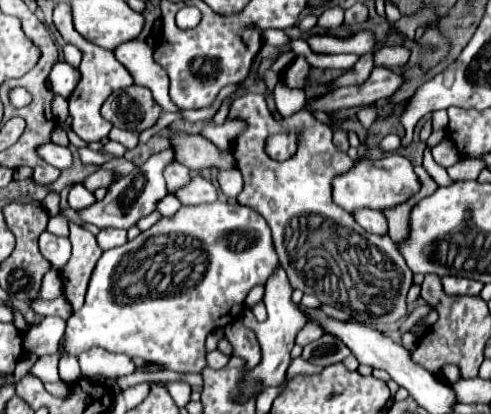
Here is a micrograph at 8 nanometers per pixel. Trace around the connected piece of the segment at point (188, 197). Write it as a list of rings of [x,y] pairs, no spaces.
[[[197,175],[197,177],[193,177],[193,179],[189,181],[189,185],[183,187],[183,191],[177,193],[177,199],[179,199],[183,205],[213,203],[213,201],[217,201],[217,187],[215,187],[209,179]]]

